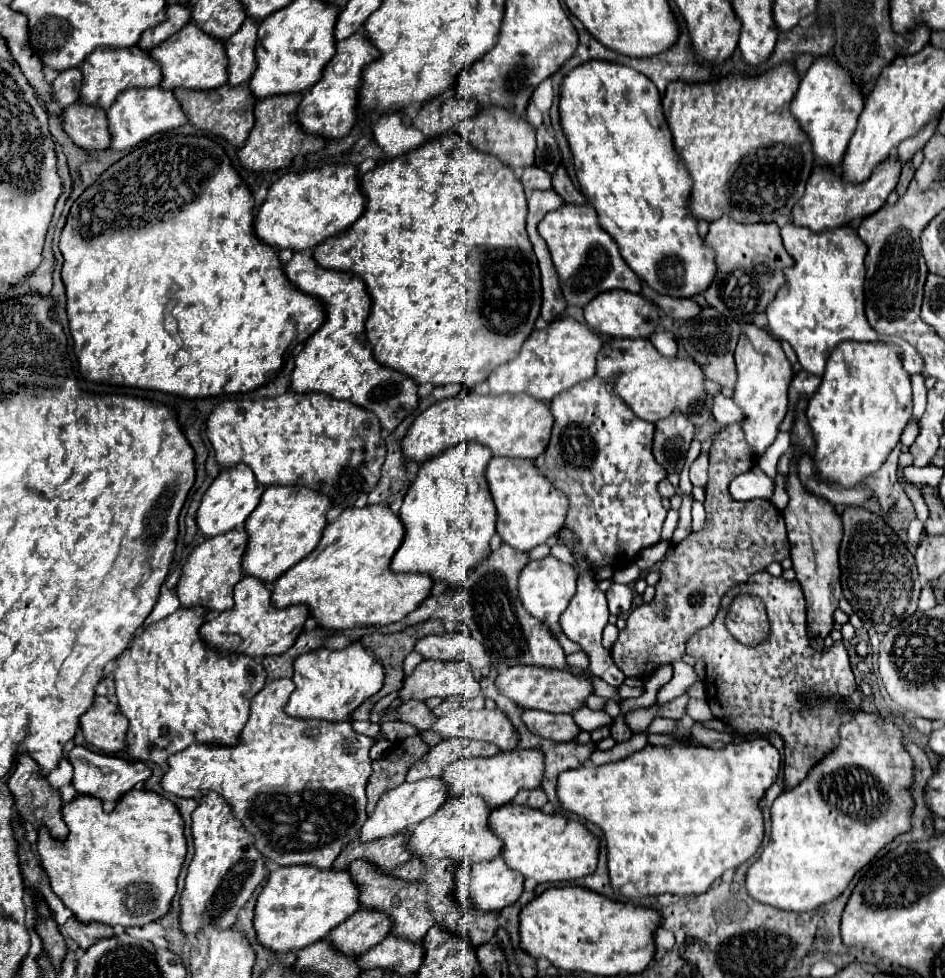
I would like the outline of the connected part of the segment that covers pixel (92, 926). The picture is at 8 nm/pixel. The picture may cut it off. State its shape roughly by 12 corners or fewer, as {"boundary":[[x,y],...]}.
{"boundary":[[79,922],[63,924],[79,948],[87,950],[101,938],[113,936],[109,924]]}

